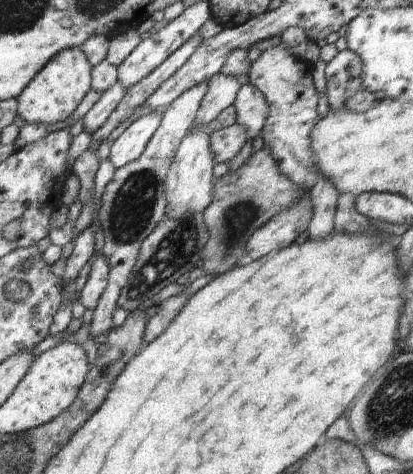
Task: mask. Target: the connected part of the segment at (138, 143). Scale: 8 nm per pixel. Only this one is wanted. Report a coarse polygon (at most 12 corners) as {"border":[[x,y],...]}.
{"border":[[148,113],[114,140],[115,169],[136,161],[156,133],[162,114]]}

